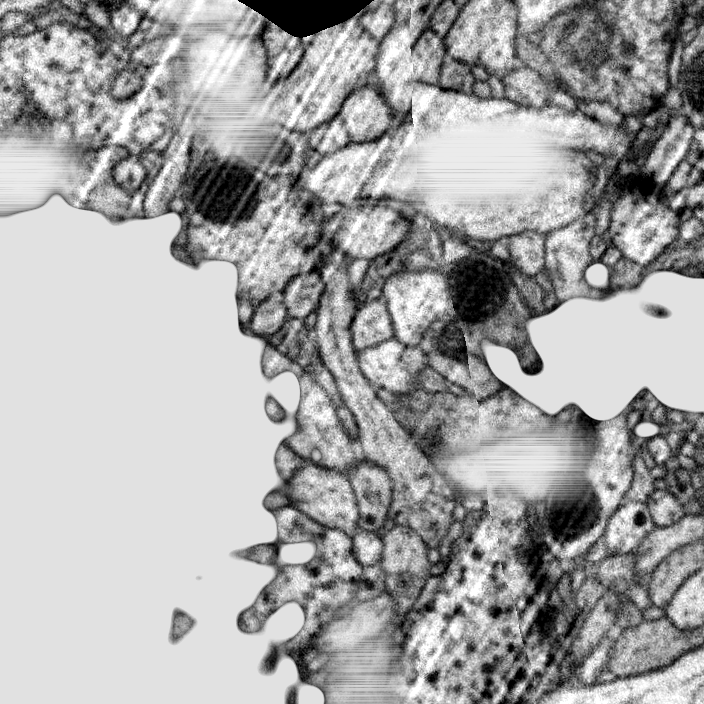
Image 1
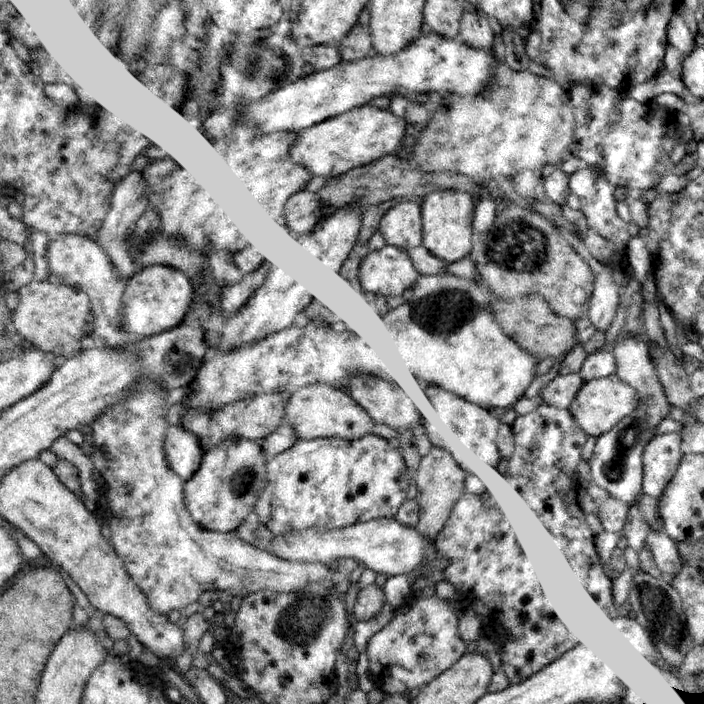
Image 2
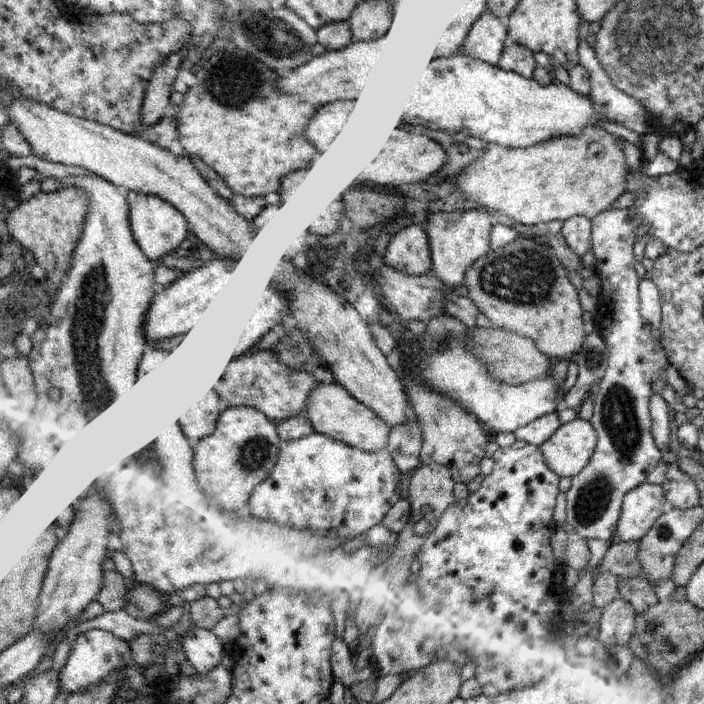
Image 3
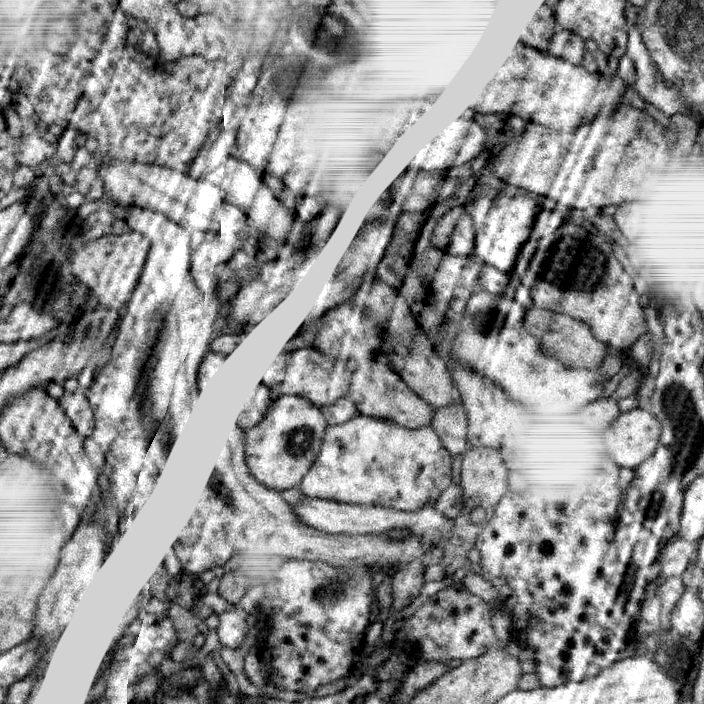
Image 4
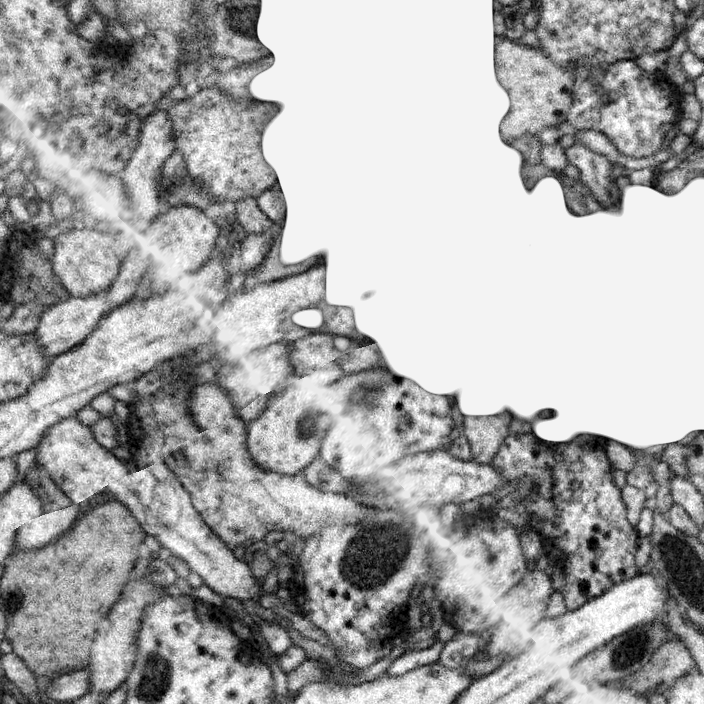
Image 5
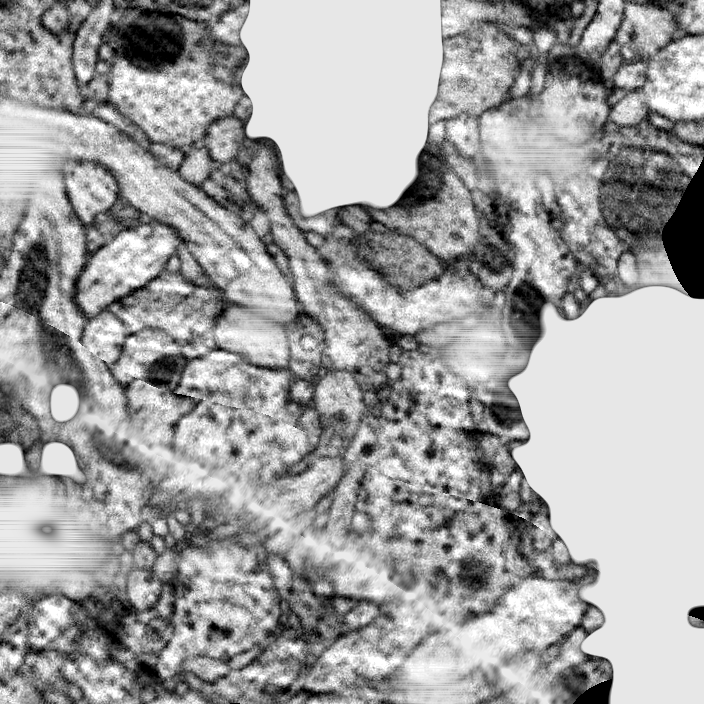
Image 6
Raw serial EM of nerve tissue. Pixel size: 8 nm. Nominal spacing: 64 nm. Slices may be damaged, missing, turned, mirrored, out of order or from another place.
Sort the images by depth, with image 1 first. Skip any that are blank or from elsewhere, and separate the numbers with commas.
1, 6, 3, 4, 2, 5

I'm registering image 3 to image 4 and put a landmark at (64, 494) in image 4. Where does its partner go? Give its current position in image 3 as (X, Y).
(28, 473)

